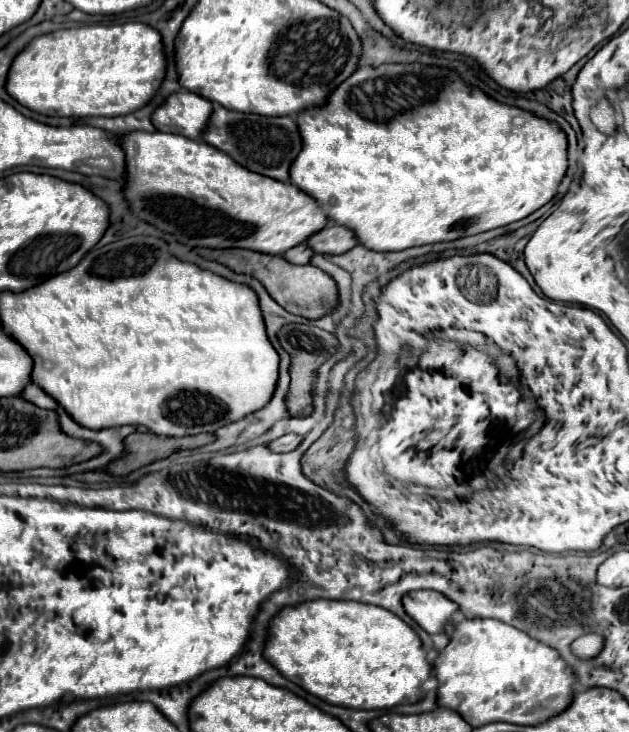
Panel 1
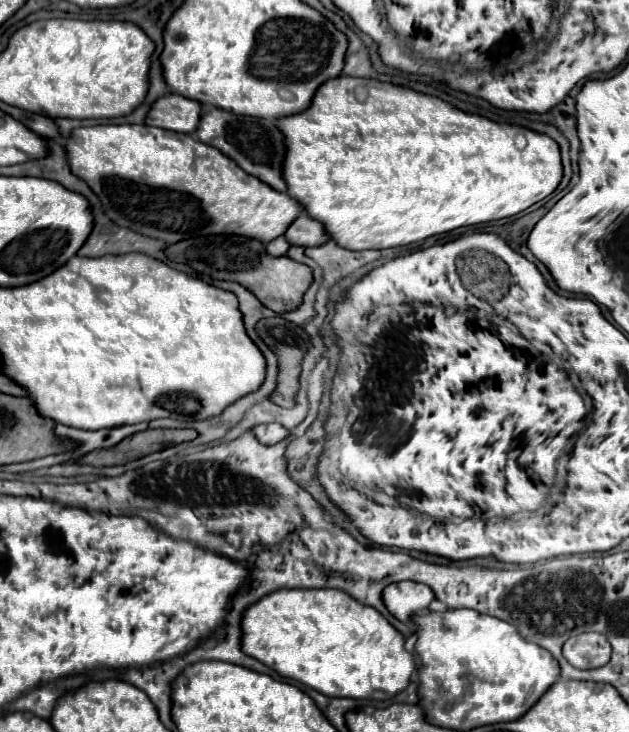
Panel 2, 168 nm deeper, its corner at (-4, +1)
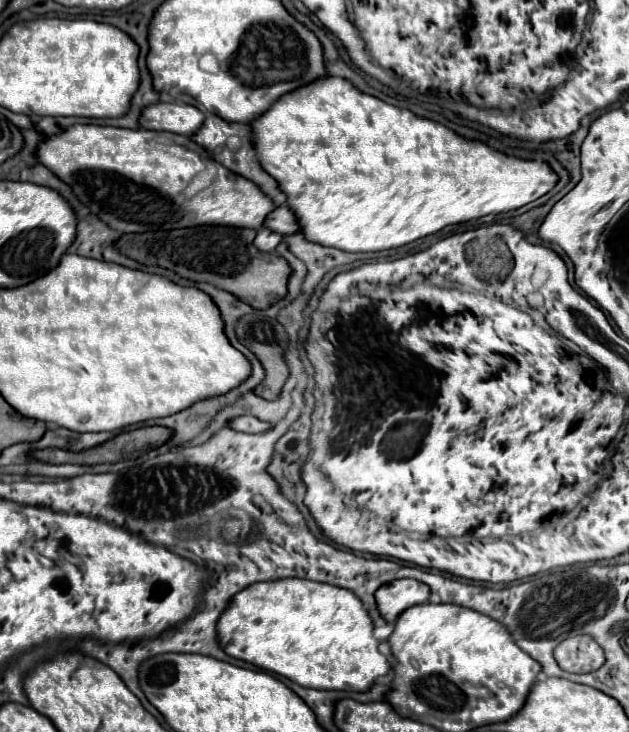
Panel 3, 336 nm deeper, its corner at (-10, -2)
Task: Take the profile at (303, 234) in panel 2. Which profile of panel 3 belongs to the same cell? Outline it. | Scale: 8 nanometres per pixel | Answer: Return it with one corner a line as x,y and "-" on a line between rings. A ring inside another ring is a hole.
287,204
275,208
273,214
267,216
265,228
273,230
273,232
277,232
277,234
281,234
281,236
291,236
291,234
301,232
299,220
297,220
297,216
293,214
293,210
291,210

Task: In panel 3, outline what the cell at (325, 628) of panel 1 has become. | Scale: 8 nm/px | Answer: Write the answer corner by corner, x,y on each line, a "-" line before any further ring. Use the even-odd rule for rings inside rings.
285,578
279,582
259,582
235,596
227,614
219,618
219,640
223,650
239,660
277,672
305,688
367,692
379,676
391,672
389,660
379,652
379,640
373,636
373,620
361,600
347,588
327,586
321,582

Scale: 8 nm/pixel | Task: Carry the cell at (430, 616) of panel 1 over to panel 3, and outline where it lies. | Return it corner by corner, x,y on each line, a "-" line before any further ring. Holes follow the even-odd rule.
395,580
375,592
379,612
387,622
395,622
411,606
429,602
429,596
429,586
419,580

